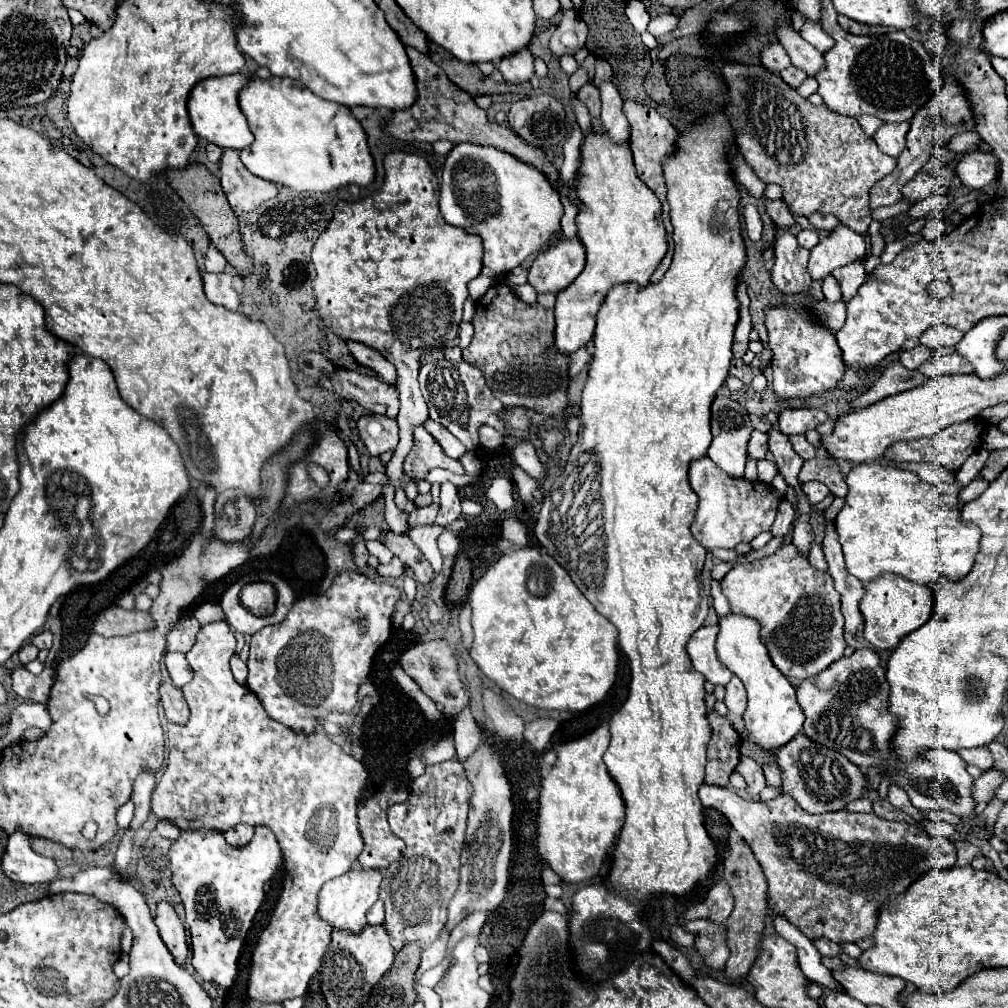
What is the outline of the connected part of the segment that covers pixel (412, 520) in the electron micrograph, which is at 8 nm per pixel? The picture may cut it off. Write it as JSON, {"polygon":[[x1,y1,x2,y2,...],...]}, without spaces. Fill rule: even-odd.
{"polygon":[[432,483,430,491,433,494,433,502,427,508,415,508,409,514,409,530,413,530,413,526,423,526,423,524,431,524,440,510,440,485]]}

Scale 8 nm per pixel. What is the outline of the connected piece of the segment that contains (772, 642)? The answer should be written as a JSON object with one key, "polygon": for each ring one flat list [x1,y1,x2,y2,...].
{"polygon":[[783,544,775,554,761,560,735,564,721,580,721,588,733,612,761,622,763,644,773,664,787,678,807,680,843,658,847,642,843,638,841,596,831,576,815,570,795,544]]}

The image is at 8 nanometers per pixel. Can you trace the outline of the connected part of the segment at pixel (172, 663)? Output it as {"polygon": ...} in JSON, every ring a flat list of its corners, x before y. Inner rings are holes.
{"polygon":[[167,652,165,654,165,666,167,666,167,672,169,672,169,676,177,688,183,688,193,676,191,666,187,664,187,658,183,652]]}

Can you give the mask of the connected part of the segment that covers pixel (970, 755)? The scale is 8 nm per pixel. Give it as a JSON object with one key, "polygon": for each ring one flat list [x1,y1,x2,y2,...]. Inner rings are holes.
{"polygon":[[985,746,983,748,975,748,975,750,963,750,963,752,959,752,959,756,967,764,979,766,981,770,989,770,993,766,993,756,991,756,991,752]]}

